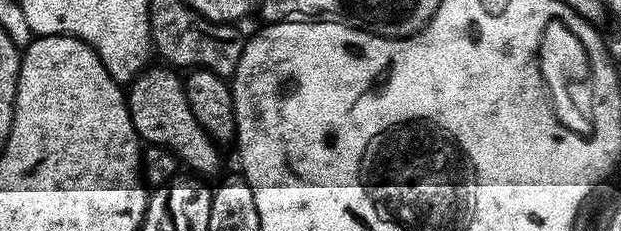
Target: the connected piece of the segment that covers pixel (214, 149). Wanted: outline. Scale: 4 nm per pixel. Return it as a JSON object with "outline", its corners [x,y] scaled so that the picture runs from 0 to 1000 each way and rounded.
{"outline":[[[251,281],[238,286],[230,320],[209,364],[208,390],[201,411],[205,476],[211,485],[211,519],[217,545],[217,580],[224,589],[232,623],[245,619],[250,636],[271,636],[285,684],[296,688],[296,697],[314,736],[309,745],[312,745],[316,762],[335,766],[333,758],[349,753],[353,719],[359,706],[357,680],[353,675],[353,654],[356,654],[354,623],[348,619],[346,606],[327,563],[327,545],[317,524],[311,472],[304,472],[301,385],[296,346],[293,338],[287,342],[287,333],[280,325],[283,312],[277,303],[274,286],[250,286]]]}

